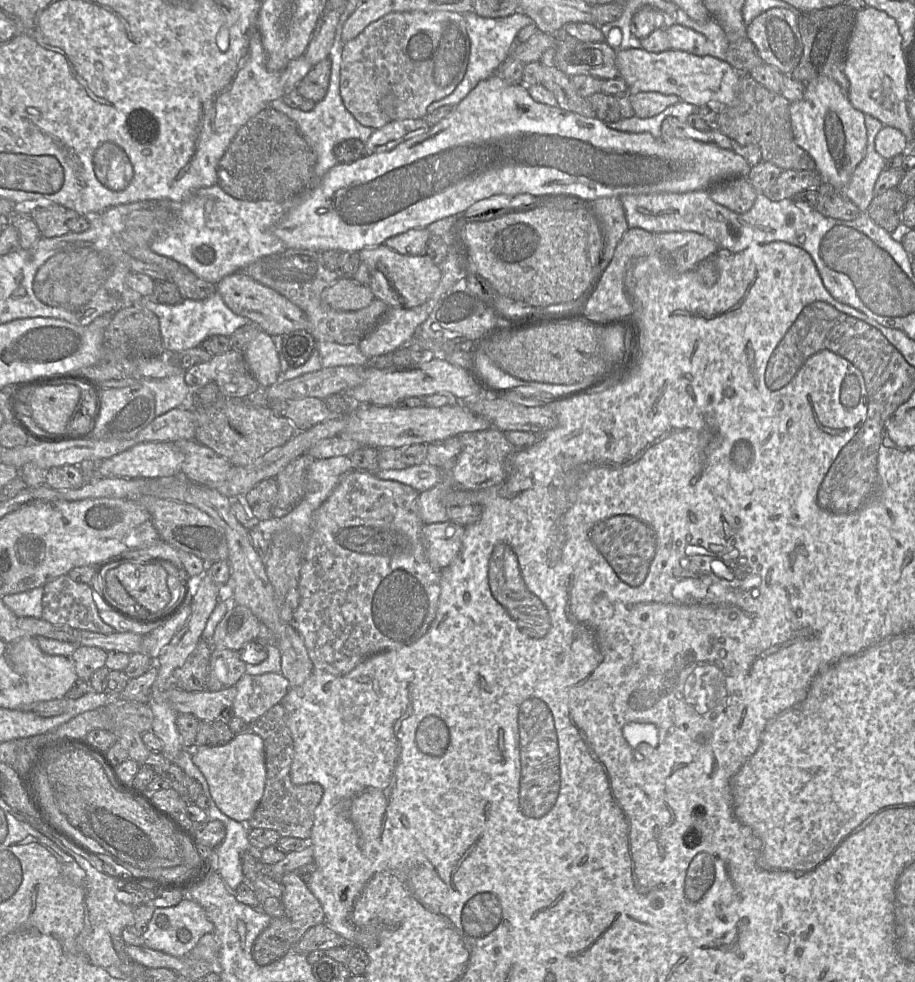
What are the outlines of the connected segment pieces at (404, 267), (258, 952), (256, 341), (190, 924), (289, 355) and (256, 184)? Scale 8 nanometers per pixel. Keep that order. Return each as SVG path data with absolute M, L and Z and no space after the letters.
M384 244L360 250L360 260L370 268L369 287L376 299L384 301L388 307L411 309L426 303L441 280L439 265L425 254L402 255Z
M297 872L283 875L281 885L283 887L284 914L279 918L272 918L270 924L260 933L252 947L253 959L260 966L268 965L283 957L296 946L310 927L324 923L325 920L320 901Z
M260 330L243 350L247 366L261 388L280 380L280 361L273 337Z
M183 899L175 906L156 908L142 937L147 948L174 957L183 957L197 945L202 936L213 931L214 925L206 916L204 909L193 900Z
M297 330L281 337L282 355L289 369L305 364L317 345L317 341L307 330Z
M266 108L237 132L217 166L217 185L233 198L247 201L283 202L306 189L315 176L318 157L297 123L284 113Z

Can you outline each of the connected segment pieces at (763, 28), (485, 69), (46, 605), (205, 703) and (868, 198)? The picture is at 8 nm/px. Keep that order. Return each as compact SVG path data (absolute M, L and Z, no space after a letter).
M771 8L753 19L747 25L746 33L747 38L754 44L764 63L774 66L783 75L792 74L803 53L797 16L792 11L785 8Z
M520 10L501 18L485 18L471 11L464 13L464 18L466 20L467 33L470 40L470 53L465 76L450 95L432 102L428 106L428 114L441 106L456 106L480 81L496 74L504 61L512 53L520 30L533 23L532 19Z
M68 574L57 577L44 586L41 619L53 625L67 625L74 629L87 630L101 634L111 634L115 630L99 616L99 610L92 597L90 584L76 582Z
M172 686L165 694L167 702L178 714L190 713L200 721L213 722L224 709L232 707L237 689L231 686L215 692L188 692Z
M864 114L867 129L866 154L855 169L850 181L841 193L851 200L861 213L866 213L873 198L874 186L880 175L885 170L885 159L875 149L875 137L885 126L878 119L869 114Z

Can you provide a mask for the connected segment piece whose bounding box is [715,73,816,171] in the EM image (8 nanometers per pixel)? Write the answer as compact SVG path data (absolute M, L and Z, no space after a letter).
M748 73L741 74L738 95L730 105L721 106L715 129L740 145L756 145L762 160L782 170L816 170L813 158L794 139L790 103L781 93L774 93L756 82Z

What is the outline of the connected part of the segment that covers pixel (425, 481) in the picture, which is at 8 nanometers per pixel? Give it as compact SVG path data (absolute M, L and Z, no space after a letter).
M427 463L407 466L402 470L378 470L374 475L382 480L398 481L418 493L429 490L442 480L442 471Z

